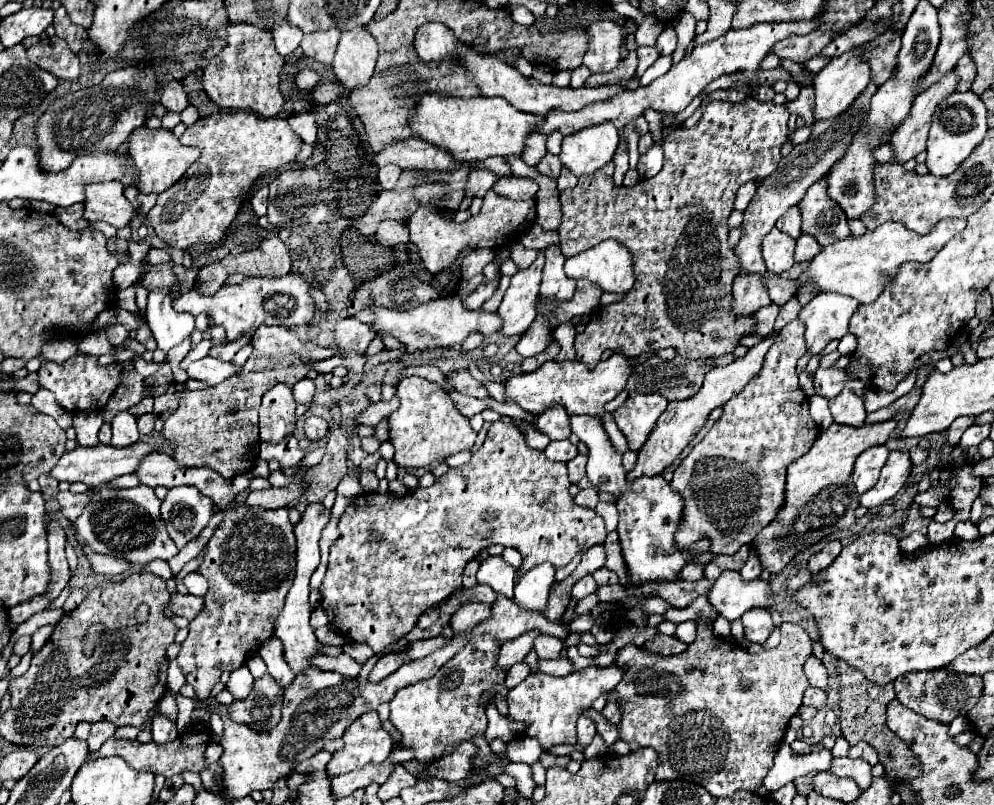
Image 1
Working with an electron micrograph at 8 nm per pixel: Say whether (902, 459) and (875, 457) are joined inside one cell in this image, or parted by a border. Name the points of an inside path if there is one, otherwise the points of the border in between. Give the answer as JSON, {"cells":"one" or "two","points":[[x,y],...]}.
{"cells":"two","points":[[859,496],[869,491],[878,483],[882,467],[884,467],[888,460],[889,450]]}

